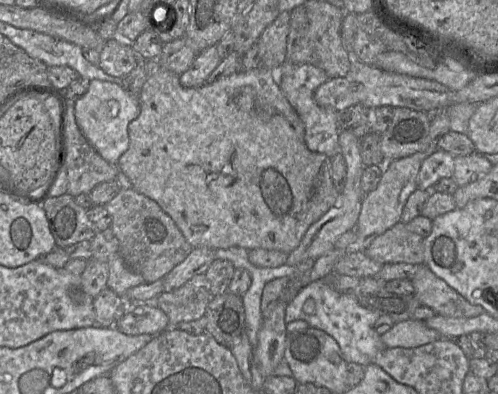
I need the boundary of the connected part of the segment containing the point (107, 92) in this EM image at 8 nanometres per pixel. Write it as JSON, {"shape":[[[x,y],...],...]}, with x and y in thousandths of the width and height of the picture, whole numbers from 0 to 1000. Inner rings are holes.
{"shape":[[[181,203],[175,234],[151,259],[151,302],[181,368],[219,414],[237,421],[239,401],[259,373],[257,317],[281,287],[277,244],[255,234],[243,216]]]}

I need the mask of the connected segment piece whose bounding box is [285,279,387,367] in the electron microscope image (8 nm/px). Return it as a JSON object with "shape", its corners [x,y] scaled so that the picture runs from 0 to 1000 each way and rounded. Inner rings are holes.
{"shape":[[[651,708],[629,713],[608,728],[578,772],[572,792],[574,822],[592,812],[612,812],[622,830],[649,838],[675,863],[697,921],[719,921],[729,931],[751,924],[751,906],[777,883],[751,835],[761,805],[761,797],[727,779],[713,746],[681,744]],[[618,761],[627,761],[635,774],[629,797],[608,792],[608,777]]]}

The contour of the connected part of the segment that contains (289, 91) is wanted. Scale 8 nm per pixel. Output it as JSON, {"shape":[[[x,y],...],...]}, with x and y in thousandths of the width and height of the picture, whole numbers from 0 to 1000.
{"shape":[[[574,137],[574,157],[566,168],[566,173],[548,175],[548,178],[562,178],[562,226],[610,315],[612,363],[616,373],[624,383],[651,391],[661,401],[667,401],[675,391],[683,388],[681,330],[679,330],[681,284],[657,279],[645,272],[631,251],[631,239],[635,228],[647,213],[651,213],[661,203],[657,188],[643,173],[637,173],[624,162],[578,162],[576,137]]]}

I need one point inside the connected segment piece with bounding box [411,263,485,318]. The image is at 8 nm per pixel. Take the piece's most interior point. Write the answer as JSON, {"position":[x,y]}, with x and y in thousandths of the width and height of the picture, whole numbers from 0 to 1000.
{"position":[867,739]}

